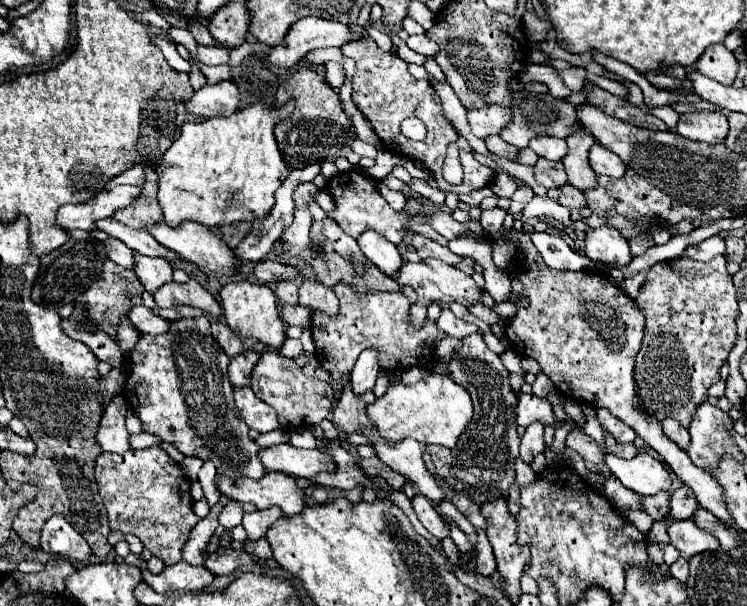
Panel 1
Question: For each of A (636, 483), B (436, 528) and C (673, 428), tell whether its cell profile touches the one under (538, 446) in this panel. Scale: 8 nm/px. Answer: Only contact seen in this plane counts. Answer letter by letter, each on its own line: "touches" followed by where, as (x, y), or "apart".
A: apart
B: apart
C: apart

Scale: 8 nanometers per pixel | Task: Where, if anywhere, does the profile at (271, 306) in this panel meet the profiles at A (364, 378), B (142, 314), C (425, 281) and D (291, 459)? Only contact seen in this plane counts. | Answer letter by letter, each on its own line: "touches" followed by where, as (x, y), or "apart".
A: apart
B: apart
C: apart
D: apart

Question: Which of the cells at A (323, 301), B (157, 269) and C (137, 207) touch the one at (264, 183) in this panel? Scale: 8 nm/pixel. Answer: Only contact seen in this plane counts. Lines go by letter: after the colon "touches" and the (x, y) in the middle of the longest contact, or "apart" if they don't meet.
A: apart
B: apart
C: touches (158, 190)

